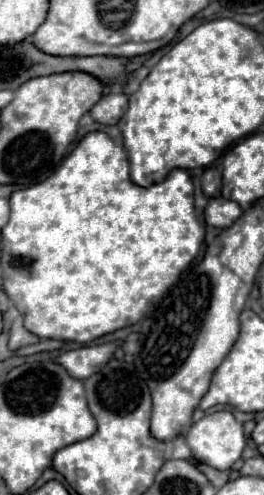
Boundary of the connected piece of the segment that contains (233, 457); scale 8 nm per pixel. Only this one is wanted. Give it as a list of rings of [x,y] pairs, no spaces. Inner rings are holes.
[[[224,409],[192,423],[186,431],[186,443],[196,461],[208,463],[214,469],[230,469],[242,455],[246,435],[232,411]]]

